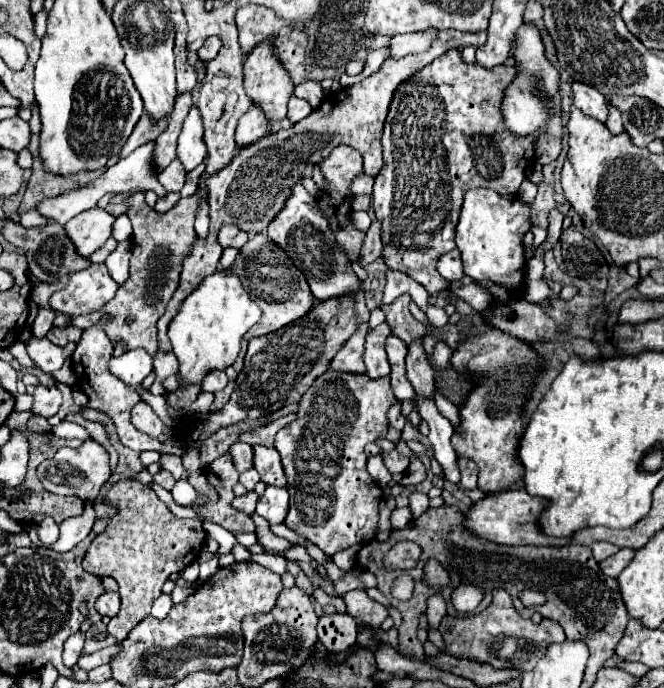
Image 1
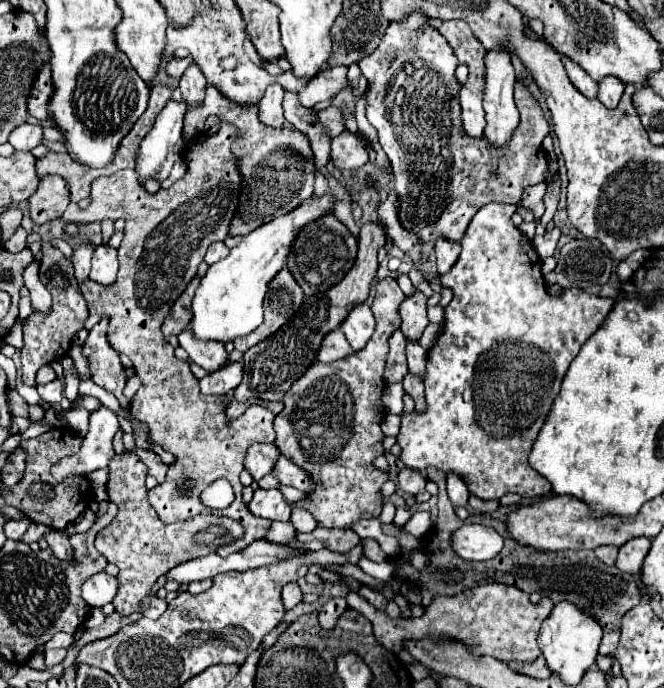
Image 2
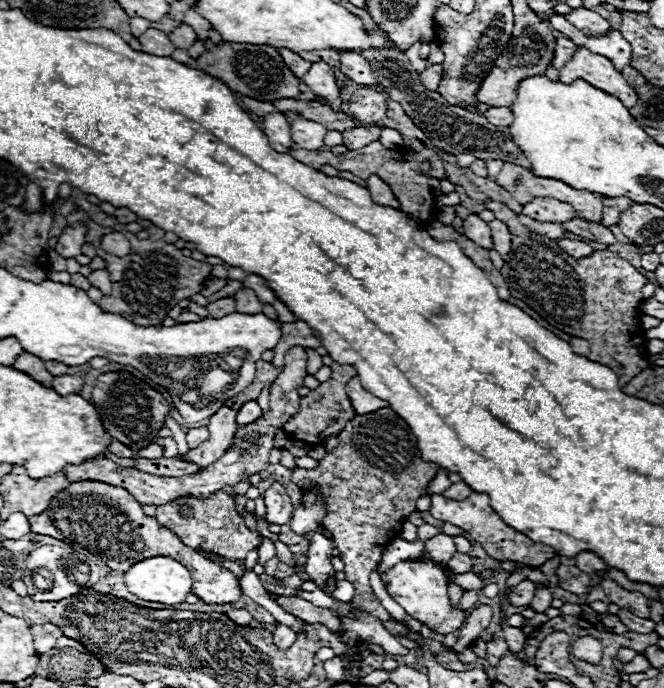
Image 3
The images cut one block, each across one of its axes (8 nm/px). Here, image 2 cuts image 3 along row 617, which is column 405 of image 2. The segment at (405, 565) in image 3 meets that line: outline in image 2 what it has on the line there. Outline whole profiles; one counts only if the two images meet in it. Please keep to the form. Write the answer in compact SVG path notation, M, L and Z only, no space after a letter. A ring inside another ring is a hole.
M486 204L478 210L478 214L472 218L464 238L462 238L462 252L460 252L460 258L456 260L456 266L452 266L452 270L448 270L448 274L442 274L440 276L440 284L450 288L454 292L454 298L452 302L444 308L444 322L442 322L442 332L438 334L436 342L432 344L432 348L428 350L428 364L426 364L426 410L424 412L404 412L400 418L400 432L396 436L396 442L400 444L402 448L402 456L400 460L412 468L412 470L426 470L428 466L434 466L442 472L454 472L456 476L460 476L468 490L472 494L476 494L478 498L482 500L490 500L490 498L502 498L504 494L520 494L524 498L530 498L530 500L536 500L536 498L542 498L546 494L552 492L552 486L550 482L538 474L530 464L528 464L528 454L540 434L540 428L544 426L544 420L548 418L550 414L550 408L554 404L554 398L558 396L558 390L560 390L560 384L562 384L562 378L570 366L570 362L574 360L574 356L578 354L578 350L582 348L582 344L600 328L600 324L604 322L606 314L610 312L612 304L614 304L614 298L600 298L600 296L592 296L592 294L586 294L584 290L562 290L558 296L552 296L546 288L546 282L544 282L544 276L540 272L540 256L536 254L532 242L520 234L518 228L512 226L510 222L510 216L516 212L516 206L510 206L510 204Z

